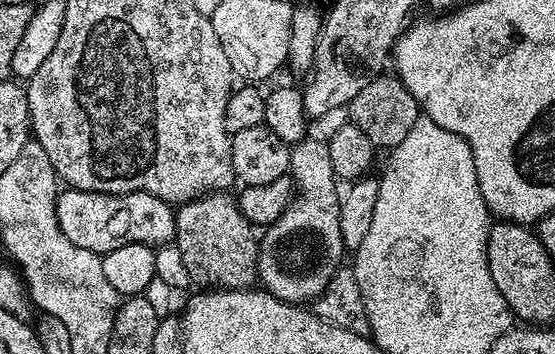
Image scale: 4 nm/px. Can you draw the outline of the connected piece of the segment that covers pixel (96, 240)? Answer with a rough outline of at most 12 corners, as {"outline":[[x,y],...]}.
{"outline":[[59,191],[64,238],[105,254],[177,237],[147,192]]}

